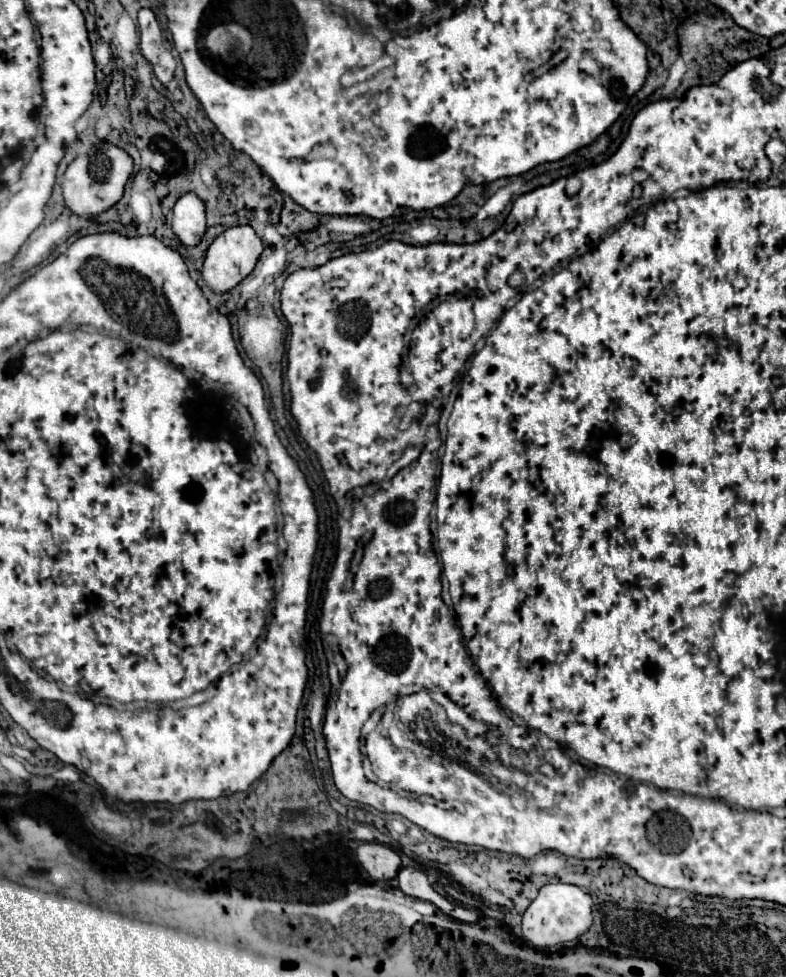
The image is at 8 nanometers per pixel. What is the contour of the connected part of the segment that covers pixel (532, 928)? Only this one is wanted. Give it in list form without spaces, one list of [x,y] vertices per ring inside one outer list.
[[[570,883],[544,885],[538,897],[528,905],[528,909],[522,915],[522,935],[536,949],[546,949],[574,941],[592,927],[592,905],[594,905],[592,895],[578,885]]]

